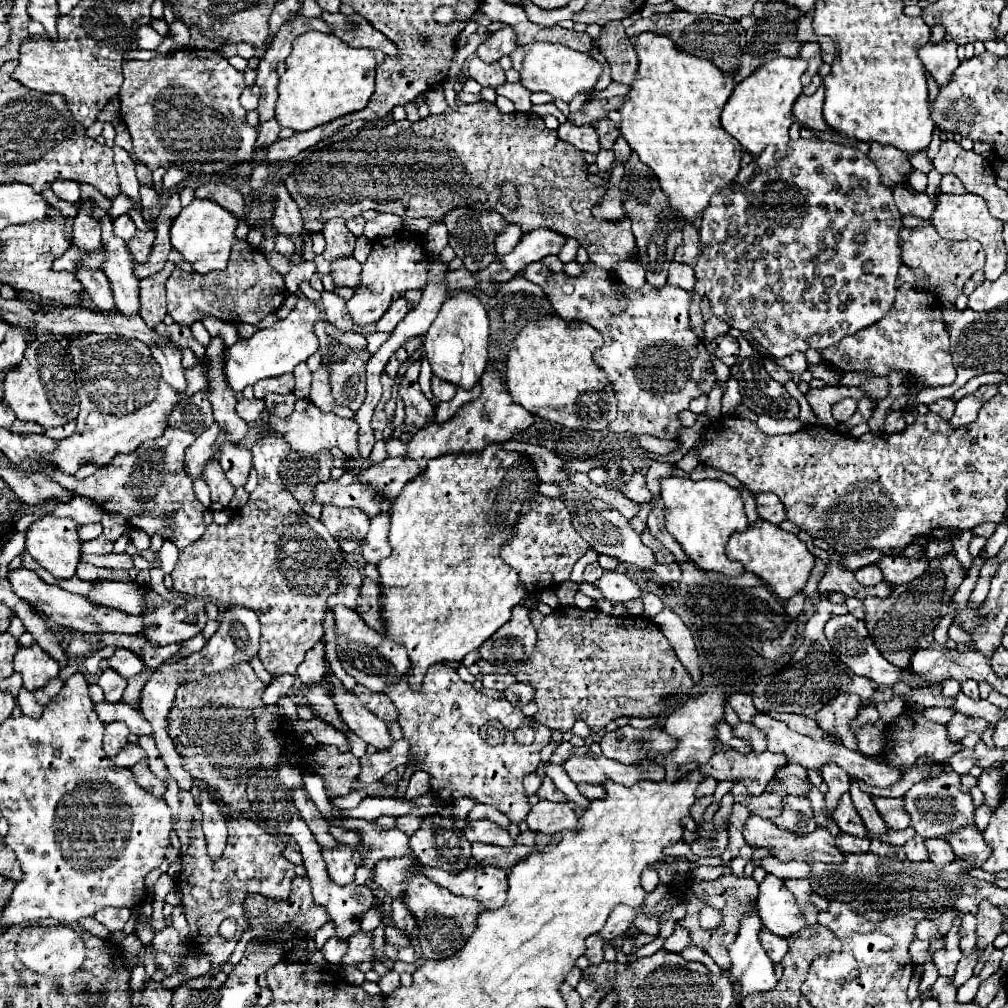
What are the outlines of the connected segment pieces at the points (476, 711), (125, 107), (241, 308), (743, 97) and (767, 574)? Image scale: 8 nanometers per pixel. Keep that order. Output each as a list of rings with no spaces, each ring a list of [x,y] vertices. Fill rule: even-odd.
[[[443,663],[429,667],[421,691],[415,693],[407,683],[395,683],[387,687],[385,695],[397,707],[397,723],[401,725],[403,739],[411,745],[409,765],[413,765],[415,771],[429,773],[431,791],[439,799],[453,803],[453,799],[469,797],[477,803],[493,805],[515,825],[525,821],[531,807],[523,789],[523,777],[537,769],[541,761],[539,751],[551,741],[551,731],[547,727],[537,727],[535,743],[519,745],[513,739],[513,731],[521,723],[531,723],[531,719],[509,701],[491,699],[477,691],[471,683],[461,681],[457,671]],[[491,719],[501,721],[507,731],[505,741],[497,747],[485,743],[479,735],[479,729]]]
[[[181,49],[177,53],[155,55],[149,61],[125,61],[123,77],[125,81],[119,91],[121,117],[133,137],[135,155],[151,171],[157,167],[177,165],[189,175],[219,175],[227,173],[229,167],[253,159],[257,129],[247,123],[247,111],[239,103],[239,95],[245,89],[243,71],[231,67],[221,53],[211,53],[207,49]]]
[[[239,241],[239,251],[229,261],[229,267],[225,271],[213,271],[209,275],[199,273],[185,273],[181,269],[175,269],[171,277],[167,279],[167,309],[169,315],[179,325],[191,327],[197,321],[203,321],[207,315],[213,315],[221,321],[229,323],[251,323],[257,325],[263,317],[269,313],[275,313],[285,295],[287,287],[283,277],[267,263],[265,255],[255,247],[245,247],[245,241]]]
[[[775,57],[773,61],[759,67],[745,81],[741,81],[725,103],[721,113],[721,127],[731,137],[735,137],[741,147],[753,157],[759,157],[767,145],[781,145],[789,141],[789,127],[793,123],[791,107],[797,99],[797,93],[803,91],[799,79],[805,69],[807,61],[799,57]]]
[[[761,519],[747,531],[731,535],[727,545],[727,555],[729,559],[743,563],[745,571],[759,575],[759,579],[765,585],[769,585],[779,599],[789,599],[801,593],[815,563],[815,555],[809,553],[805,543],[801,543],[795,533],[787,533],[777,525],[771,525]]]

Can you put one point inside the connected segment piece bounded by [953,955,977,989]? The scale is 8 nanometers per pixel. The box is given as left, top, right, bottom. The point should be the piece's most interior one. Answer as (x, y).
(965, 968)

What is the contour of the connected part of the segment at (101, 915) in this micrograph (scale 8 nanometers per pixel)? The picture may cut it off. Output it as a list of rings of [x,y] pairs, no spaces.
[[[105,907],[99,913],[95,913],[95,919],[101,925],[105,925],[109,931],[121,931],[123,925],[129,921],[129,917],[131,917],[131,909],[127,907],[119,907],[119,909]]]

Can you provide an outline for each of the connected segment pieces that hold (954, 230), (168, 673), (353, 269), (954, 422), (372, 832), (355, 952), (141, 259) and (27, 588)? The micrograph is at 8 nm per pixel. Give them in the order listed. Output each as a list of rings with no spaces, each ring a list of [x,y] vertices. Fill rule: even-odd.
[[[939,193],[929,223],[937,229],[937,233],[939,233],[943,239],[953,239],[953,241],[977,239],[977,241],[983,245],[985,253],[987,253],[985,279],[993,281],[993,279],[997,279],[997,277],[1005,271],[1007,251],[1005,251],[1005,243],[1003,243],[1003,237],[1001,237],[1003,221],[989,217],[987,205],[985,205],[985,201],[983,201],[979,195],[965,193],[965,195],[961,195],[961,197],[953,197],[953,195],[947,195],[947,193]]]
[[[233,605],[221,615],[221,625],[219,625],[217,633],[209,639],[209,643],[199,653],[193,653],[193,655],[185,657],[179,663],[157,667],[153,677],[145,683],[145,687],[141,691],[141,703],[143,703],[141,705],[141,713],[151,723],[153,731],[155,731],[153,737],[155,737],[157,749],[161,751],[161,757],[165,761],[167,771],[177,779],[179,789],[187,789],[189,791],[191,783],[193,783],[193,777],[181,767],[181,757],[175,751],[175,745],[171,743],[171,739],[167,735],[167,715],[169,715],[169,709],[173,705],[173,697],[175,697],[177,687],[181,683],[191,681],[191,679],[201,679],[205,675],[217,675],[227,667],[233,667],[233,665],[243,663],[243,661],[251,661],[251,657],[257,655],[257,651],[259,651],[259,619],[257,619],[255,611],[251,611],[247,607]]]
[[[353,257],[349,259],[337,259],[331,263],[331,277],[335,279],[335,285],[349,285],[359,287],[361,285],[361,263],[357,263]]]
[[[983,385],[979,387],[975,393],[963,397],[957,407],[955,407],[955,415],[949,419],[951,427],[967,427],[969,423],[973,423],[977,419],[979,409],[983,407],[985,401],[989,401],[993,395],[997,395],[999,389],[997,385]]]
[[[327,817],[331,825],[339,825],[349,831],[359,831],[361,845],[369,847],[369,853],[361,853],[361,865],[367,869],[373,869],[377,861],[409,855],[411,847],[407,845],[407,835],[399,829],[381,829],[373,821],[365,819],[339,819],[339,817]]]
[[[355,933],[347,939],[347,953],[343,955],[341,959],[341,965],[359,965],[363,961],[373,961],[375,955],[373,955],[373,937],[371,933]]]
[[[149,229],[149,231],[137,231],[135,239],[127,241],[127,249],[131,253],[131,259],[135,263],[145,263],[147,257],[149,257],[153,241],[155,241],[155,231],[153,229]]]
[[[17,569],[9,575],[11,589],[25,601],[29,601],[37,611],[43,613],[43,617],[51,623],[57,623],[61,627],[69,627],[75,631],[83,633],[127,633],[127,635],[137,635],[143,629],[143,621],[137,615],[127,615],[109,607],[97,607],[89,603],[85,597],[69,593],[57,585],[47,585],[37,577],[37,573],[31,573],[27,569]]]

